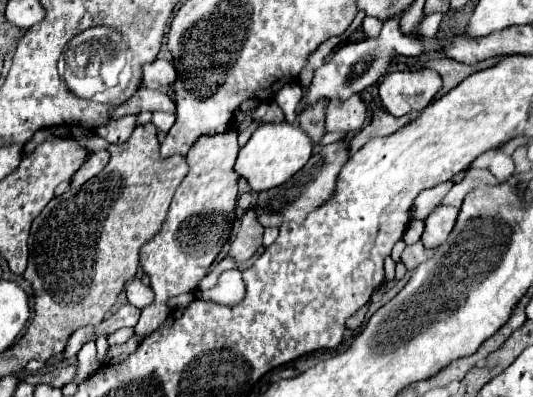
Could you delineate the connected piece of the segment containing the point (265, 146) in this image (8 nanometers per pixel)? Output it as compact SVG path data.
M286 121L276 125L264 123L264 125L258 125L258 129L248 139L248 143L240 147L240 153L234 163L234 171L248 181L252 191L260 193L286 183L296 171L300 171L306 165L306 161L312 155L312 149L314 145L310 137L306 137L306 133L298 129L298 125L290 125Z

